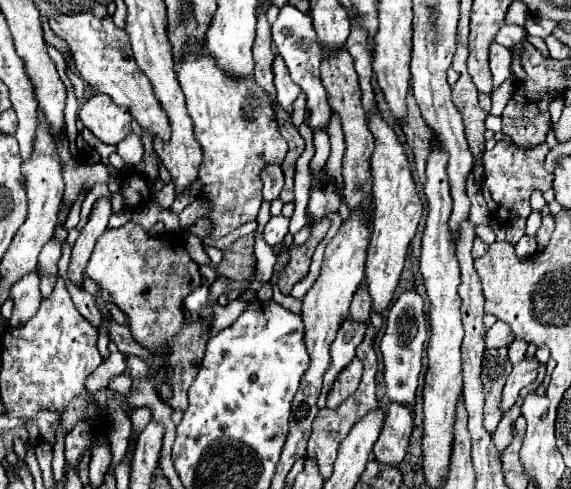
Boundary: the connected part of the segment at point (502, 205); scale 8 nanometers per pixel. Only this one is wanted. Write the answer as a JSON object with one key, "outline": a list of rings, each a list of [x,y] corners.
{"outline":[[[500,140],[492,150],[484,152],[484,184],[482,192],[488,202],[488,210],[492,218],[496,218],[502,224],[512,222],[512,218],[528,218],[530,208],[530,194],[534,188],[548,190],[552,188],[552,174],[544,170],[544,158],[550,152],[548,144],[542,142],[542,146],[534,148],[520,148],[514,142]]]}

